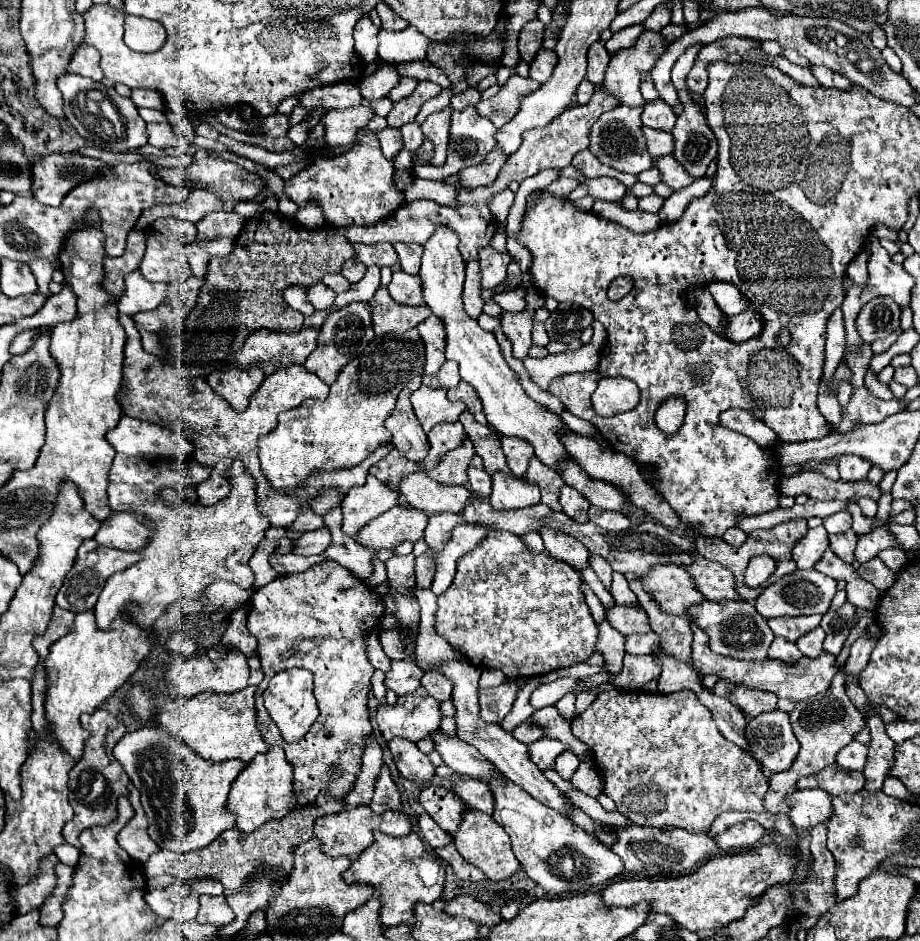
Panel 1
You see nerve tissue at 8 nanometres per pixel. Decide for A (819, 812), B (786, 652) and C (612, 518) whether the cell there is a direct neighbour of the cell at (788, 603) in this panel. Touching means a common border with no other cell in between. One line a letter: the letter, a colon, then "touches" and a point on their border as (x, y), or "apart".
A: apart
B: apart
C: apart

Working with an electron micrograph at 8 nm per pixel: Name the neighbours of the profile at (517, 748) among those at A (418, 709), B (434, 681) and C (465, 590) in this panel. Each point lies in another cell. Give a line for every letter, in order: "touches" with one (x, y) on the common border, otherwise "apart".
A: touches (456, 725)
B: touches (446, 678)
C: touches (473, 664)

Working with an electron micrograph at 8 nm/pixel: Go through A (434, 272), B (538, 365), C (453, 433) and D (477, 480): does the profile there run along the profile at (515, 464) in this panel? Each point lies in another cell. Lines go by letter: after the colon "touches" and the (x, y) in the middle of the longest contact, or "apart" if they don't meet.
A: touches (521, 439)
B: apart
C: apart
D: apart

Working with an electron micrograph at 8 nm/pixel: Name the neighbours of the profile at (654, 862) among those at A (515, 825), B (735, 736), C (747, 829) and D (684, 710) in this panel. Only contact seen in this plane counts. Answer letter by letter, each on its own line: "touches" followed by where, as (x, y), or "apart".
A: touches (619, 857)
B: apart
C: touches (717, 844)
D: touches (670, 826)

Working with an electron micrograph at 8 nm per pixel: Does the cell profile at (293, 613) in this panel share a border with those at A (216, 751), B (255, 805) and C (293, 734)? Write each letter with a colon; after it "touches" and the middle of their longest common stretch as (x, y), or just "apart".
A: touches (257, 720)
B: touches (292, 768)
C: touches (313, 695)

